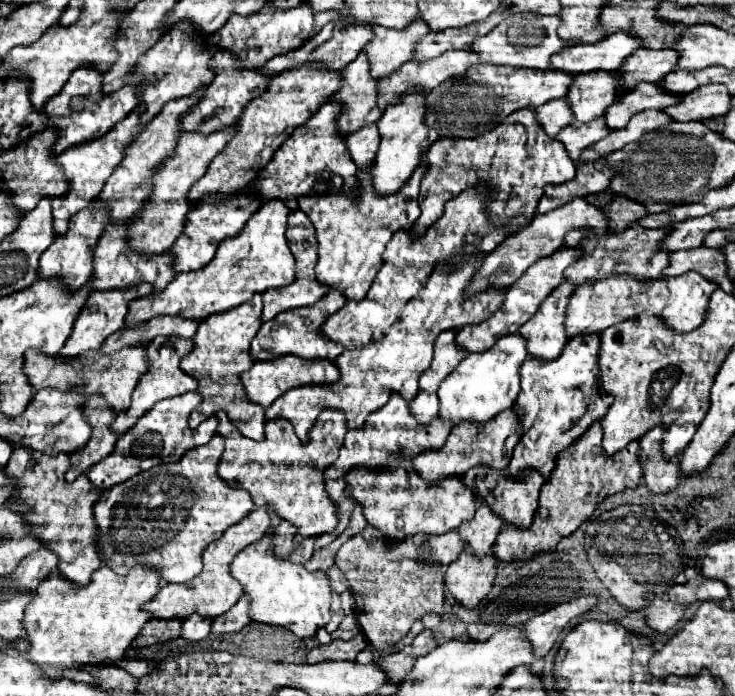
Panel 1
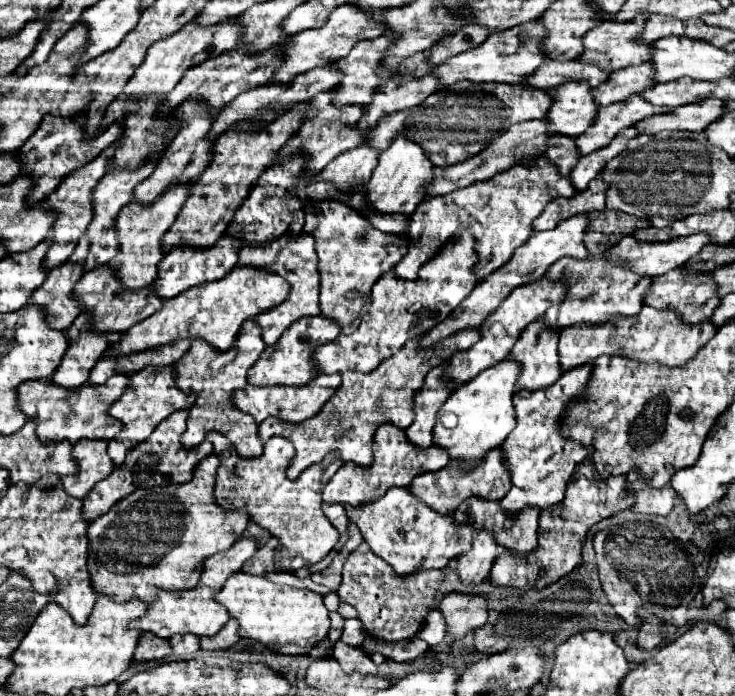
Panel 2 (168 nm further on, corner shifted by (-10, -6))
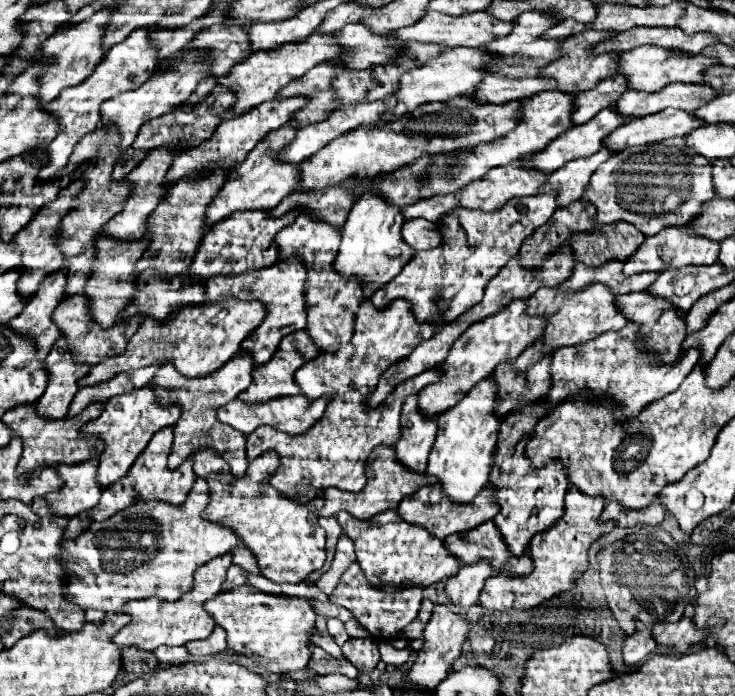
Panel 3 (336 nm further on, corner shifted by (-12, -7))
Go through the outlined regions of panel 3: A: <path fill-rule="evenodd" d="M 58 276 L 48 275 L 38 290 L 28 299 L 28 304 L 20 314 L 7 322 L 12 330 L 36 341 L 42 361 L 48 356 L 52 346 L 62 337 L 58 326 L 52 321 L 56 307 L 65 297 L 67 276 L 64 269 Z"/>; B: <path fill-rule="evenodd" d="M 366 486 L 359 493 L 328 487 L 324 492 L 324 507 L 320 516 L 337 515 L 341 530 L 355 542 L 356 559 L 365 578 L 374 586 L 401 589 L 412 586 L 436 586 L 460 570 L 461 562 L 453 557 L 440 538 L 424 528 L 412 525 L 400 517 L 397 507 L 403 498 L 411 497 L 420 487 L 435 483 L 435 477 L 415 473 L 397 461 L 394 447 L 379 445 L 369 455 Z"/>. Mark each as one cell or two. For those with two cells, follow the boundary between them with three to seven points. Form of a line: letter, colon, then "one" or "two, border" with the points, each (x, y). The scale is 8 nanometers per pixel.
A: one
B: two, border (396, 509), (386, 509), (366, 520), (353, 516), (345, 510), (341, 510), (337, 514)

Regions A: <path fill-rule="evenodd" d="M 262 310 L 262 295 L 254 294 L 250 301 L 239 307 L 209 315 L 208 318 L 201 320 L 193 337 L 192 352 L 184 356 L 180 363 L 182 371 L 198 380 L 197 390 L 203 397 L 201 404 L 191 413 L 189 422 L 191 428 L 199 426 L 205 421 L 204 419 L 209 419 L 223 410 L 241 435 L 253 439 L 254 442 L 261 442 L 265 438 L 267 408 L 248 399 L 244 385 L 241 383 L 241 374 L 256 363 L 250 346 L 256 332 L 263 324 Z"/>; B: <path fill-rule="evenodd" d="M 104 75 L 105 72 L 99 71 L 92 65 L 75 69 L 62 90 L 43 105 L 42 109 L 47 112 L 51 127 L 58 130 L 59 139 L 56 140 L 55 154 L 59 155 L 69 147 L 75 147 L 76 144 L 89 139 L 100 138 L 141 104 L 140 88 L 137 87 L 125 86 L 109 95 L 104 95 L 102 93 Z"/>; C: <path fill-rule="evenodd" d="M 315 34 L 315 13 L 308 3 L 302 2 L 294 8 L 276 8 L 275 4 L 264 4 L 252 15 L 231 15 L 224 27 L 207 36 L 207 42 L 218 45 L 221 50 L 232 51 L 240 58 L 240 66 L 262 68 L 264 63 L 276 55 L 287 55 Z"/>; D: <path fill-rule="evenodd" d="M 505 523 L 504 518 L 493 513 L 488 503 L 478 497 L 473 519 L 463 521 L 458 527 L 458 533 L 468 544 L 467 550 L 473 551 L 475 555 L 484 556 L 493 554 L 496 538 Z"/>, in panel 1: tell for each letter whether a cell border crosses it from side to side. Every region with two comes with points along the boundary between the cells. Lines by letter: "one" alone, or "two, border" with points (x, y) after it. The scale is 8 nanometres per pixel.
A: one
B: one
C: one
D: one

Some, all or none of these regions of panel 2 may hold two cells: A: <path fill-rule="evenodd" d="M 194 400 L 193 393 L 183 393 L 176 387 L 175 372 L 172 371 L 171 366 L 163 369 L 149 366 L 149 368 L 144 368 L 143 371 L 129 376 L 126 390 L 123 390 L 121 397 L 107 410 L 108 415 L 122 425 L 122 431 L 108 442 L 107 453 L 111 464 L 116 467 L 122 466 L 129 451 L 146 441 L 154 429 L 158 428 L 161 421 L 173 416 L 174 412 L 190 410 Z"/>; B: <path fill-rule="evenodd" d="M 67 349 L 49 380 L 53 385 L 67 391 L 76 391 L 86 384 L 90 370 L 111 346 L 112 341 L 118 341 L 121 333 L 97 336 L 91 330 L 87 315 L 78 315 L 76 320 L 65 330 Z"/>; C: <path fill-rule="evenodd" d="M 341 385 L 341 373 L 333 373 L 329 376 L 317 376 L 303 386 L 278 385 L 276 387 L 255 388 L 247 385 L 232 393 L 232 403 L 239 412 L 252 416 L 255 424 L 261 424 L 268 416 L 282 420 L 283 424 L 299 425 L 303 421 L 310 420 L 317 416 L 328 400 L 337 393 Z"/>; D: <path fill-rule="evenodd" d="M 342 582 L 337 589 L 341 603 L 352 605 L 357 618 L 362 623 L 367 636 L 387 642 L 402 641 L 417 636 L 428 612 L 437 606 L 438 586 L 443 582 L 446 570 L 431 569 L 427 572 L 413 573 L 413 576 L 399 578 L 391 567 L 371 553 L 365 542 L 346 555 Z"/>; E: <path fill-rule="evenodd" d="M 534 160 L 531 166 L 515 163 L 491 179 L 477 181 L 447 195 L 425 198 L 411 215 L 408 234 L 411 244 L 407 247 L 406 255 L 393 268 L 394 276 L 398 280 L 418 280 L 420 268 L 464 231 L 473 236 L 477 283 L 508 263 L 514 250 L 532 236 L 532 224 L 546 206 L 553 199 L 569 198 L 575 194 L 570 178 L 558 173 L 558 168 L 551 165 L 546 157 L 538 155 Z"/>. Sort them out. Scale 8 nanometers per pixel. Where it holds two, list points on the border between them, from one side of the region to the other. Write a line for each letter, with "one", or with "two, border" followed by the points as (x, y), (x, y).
A: one
B: one
C: one
D: one
E: one

